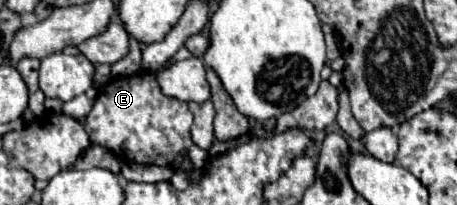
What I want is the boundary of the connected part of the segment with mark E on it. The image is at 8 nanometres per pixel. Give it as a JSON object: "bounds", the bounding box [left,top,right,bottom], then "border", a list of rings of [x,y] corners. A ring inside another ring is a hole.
{"bounds":[85,72,209,168],"border":[[[137,72],[133,76],[115,76],[107,84],[99,88],[97,100],[93,104],[93,110],[87,114],[87,124],[85,132],[89,134],[93,144],[109,148],[117,158],[133,164],[145,164],[145,166],[171,166],[173,160],[181,154],[187,152],[195,168],[205,168],[205,162],[209,160],[209,154],[201,150],[193,140],[191,140],[191,128],[193,124],[193,114],[187,108],[187,102],[181,102],[177,98],[169,98],[159,90],[159,84],[155,80],[155,74],[151,72]]]}

